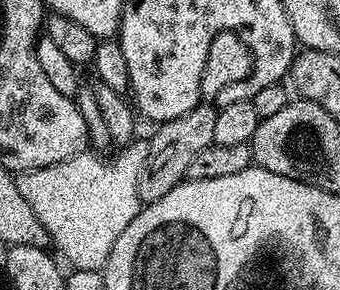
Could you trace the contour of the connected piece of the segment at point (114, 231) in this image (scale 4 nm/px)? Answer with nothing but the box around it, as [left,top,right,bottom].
[17,151,140,270]

